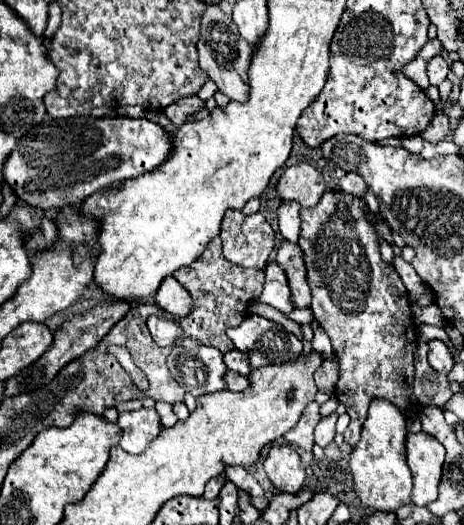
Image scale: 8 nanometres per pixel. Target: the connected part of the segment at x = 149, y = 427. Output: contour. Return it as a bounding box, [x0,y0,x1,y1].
[118,408,162,454]

